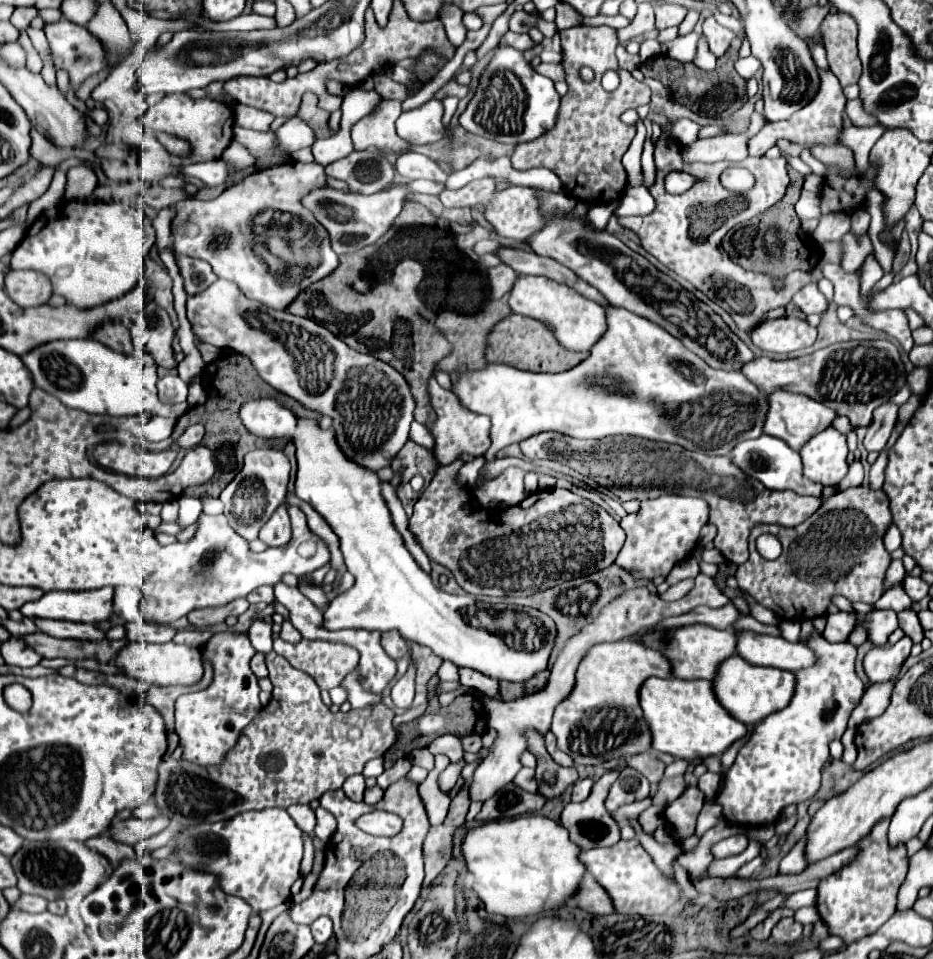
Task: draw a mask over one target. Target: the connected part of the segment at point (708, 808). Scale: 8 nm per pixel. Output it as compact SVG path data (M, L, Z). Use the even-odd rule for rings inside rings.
M710 799L710 803L706 801L706 805L702 807L700 815L698 815L698 825L696 825L696 835L702 837L708 829L712 829L718 823L718 817L722 817L722 807L716 799Z

